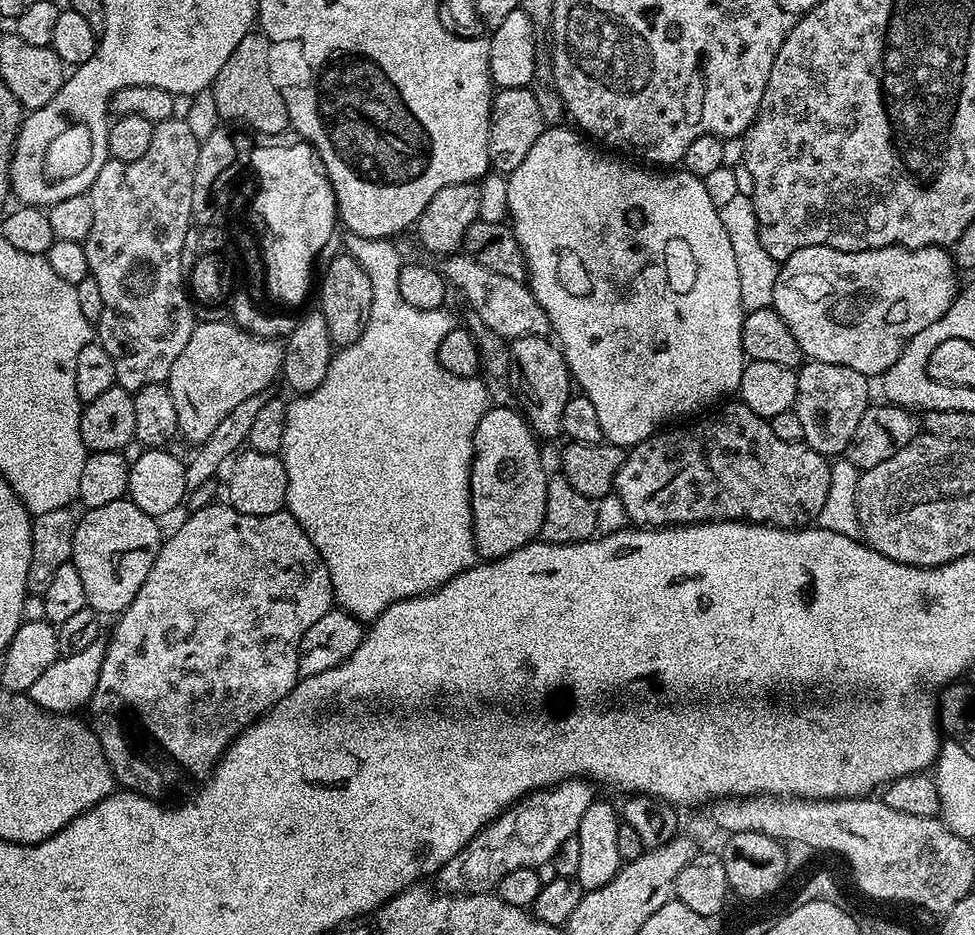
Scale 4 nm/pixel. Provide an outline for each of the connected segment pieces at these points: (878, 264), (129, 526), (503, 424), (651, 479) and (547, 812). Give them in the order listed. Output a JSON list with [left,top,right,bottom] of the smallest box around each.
[[772,246,958,378],[70,498,162,617],[468,407,549,558],[614,402,834,528],[438,778,594,894]]

